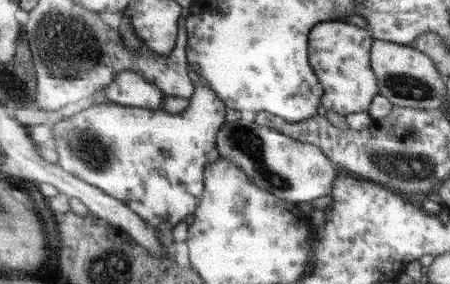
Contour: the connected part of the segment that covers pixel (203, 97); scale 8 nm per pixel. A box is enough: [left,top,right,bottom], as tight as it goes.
[54,65,226,233]

